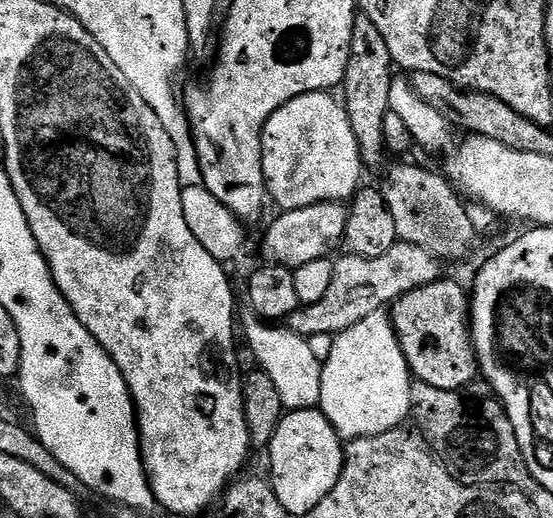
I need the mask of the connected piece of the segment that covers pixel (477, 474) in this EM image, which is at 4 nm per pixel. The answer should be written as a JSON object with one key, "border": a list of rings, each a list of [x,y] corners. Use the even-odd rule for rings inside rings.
{"border":[[[418,382],[411,388],[414,427],[452,478],[468,486],[532,487],[517,434],[513,434],[513,424],[498,400],[466,400],[462,391],[437,390],[437,386]]]}

